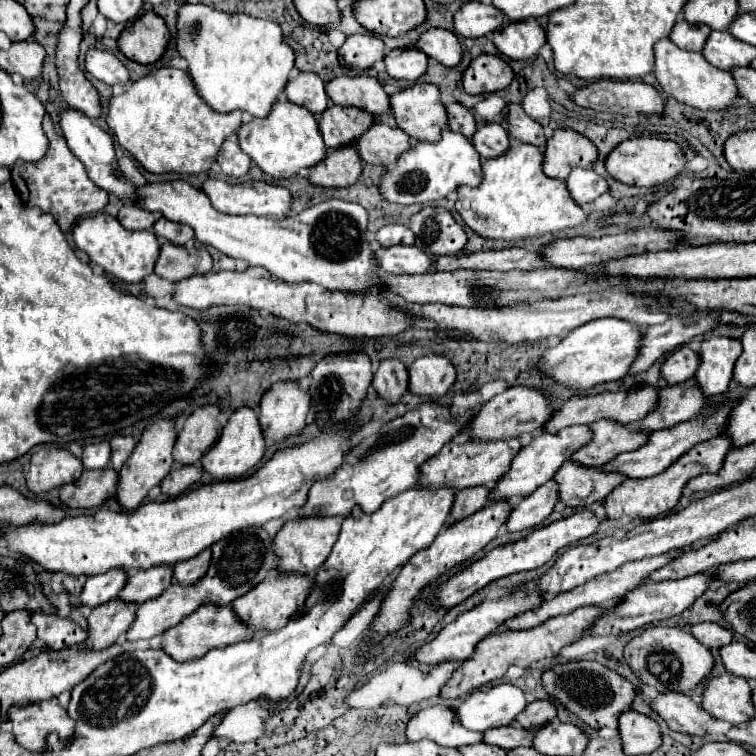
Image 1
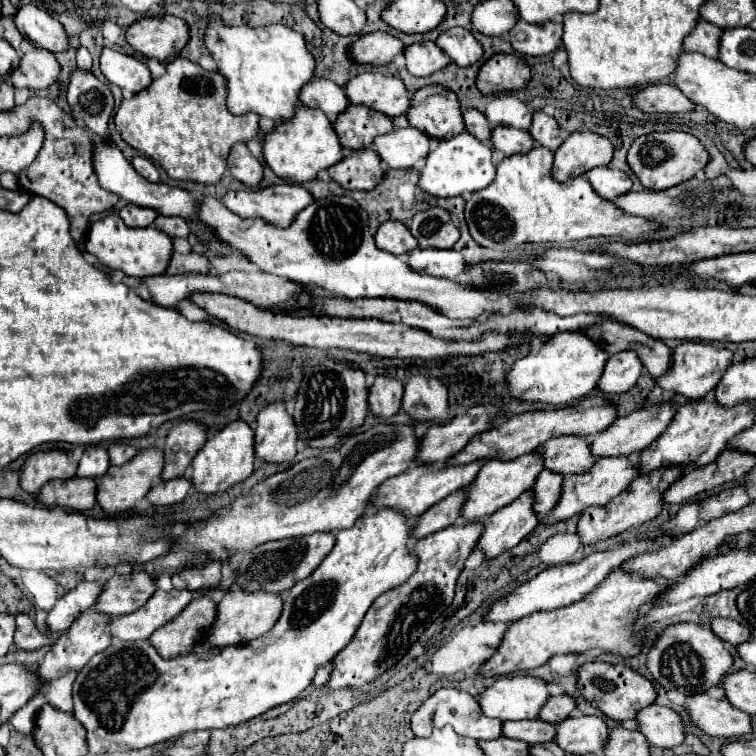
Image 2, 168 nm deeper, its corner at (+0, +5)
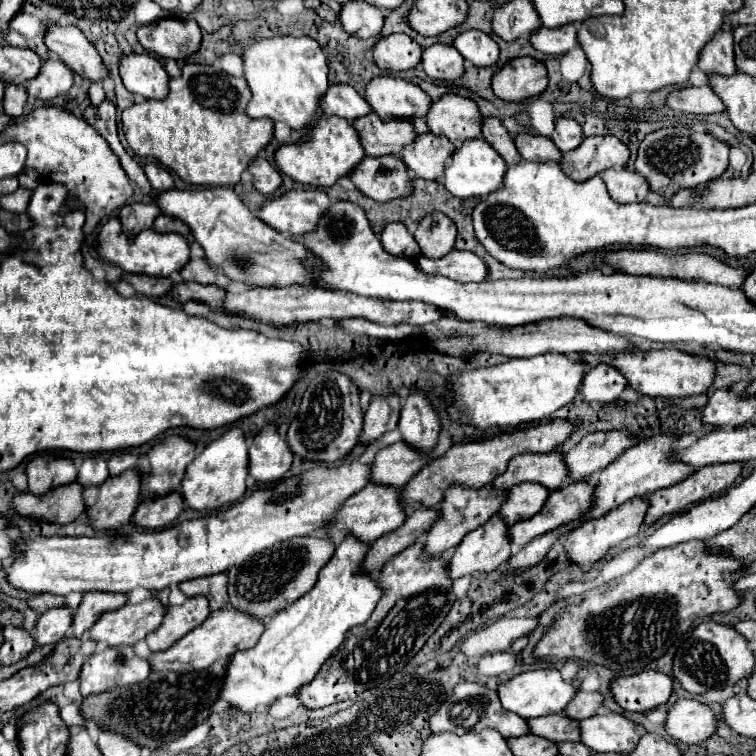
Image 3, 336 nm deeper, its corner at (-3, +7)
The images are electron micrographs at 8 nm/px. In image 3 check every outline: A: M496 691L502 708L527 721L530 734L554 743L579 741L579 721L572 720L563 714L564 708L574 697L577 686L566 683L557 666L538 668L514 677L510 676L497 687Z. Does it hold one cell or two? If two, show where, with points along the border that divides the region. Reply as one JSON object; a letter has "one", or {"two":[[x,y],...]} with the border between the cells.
{"A":{"two":[[562,713],[531,717],[527,721]]}}

